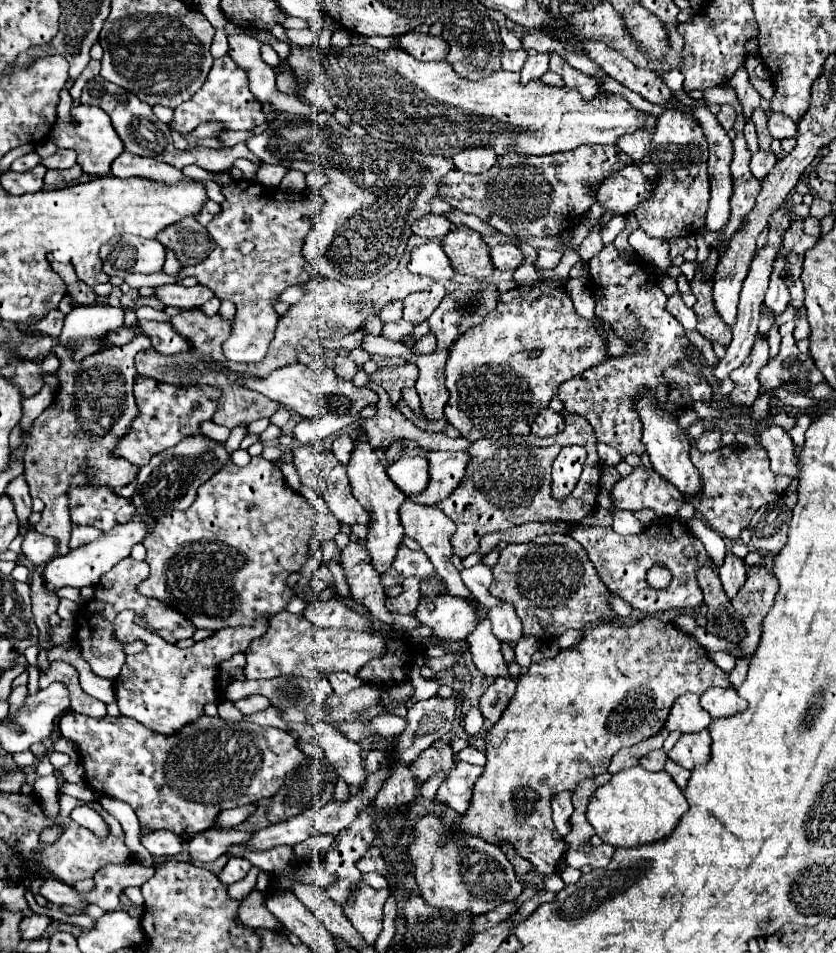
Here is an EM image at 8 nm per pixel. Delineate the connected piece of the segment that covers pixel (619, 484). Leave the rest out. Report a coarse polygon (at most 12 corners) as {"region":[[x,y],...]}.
{"region":[[636,467],[612,487],[612,509],[676,515],[684,499]]}

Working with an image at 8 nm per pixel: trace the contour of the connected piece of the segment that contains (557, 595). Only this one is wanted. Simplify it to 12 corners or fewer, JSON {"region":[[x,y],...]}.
{"region":[[570,535],[506,545],[490,595],[524,635],[616,621]]}

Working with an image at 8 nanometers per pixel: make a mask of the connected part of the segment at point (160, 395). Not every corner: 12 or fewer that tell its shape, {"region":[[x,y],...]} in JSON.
{"region":[[136,381],[140,415],[116,457],[146,465],[200,433],[218,389]]}

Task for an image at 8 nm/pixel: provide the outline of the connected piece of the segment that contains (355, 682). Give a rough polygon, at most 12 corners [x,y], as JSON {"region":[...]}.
{"region":[[330,673],[326,681],[338,695],[362,685],[348,673]]}

